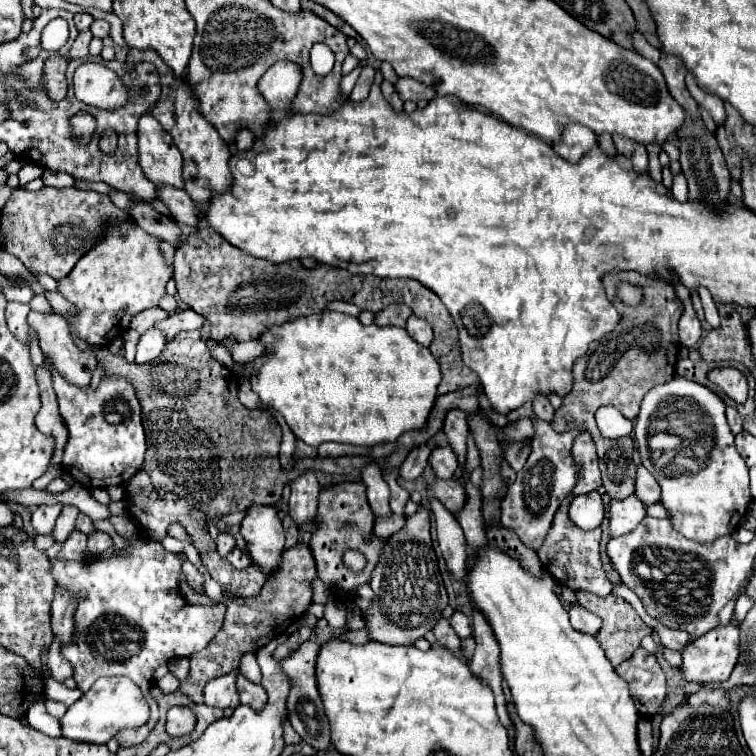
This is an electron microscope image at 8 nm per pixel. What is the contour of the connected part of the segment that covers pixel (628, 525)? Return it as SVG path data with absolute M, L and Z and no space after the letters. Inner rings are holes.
M633 494L625 500L611 500L609 504L609 536L623 536L637 528L645 516L645 504Z

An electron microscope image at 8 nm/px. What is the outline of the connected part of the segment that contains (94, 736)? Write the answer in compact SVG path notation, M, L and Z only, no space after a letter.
M125 676L117 678L99 678L87 694L83 694L61 718L61 734L75 742L89 744L107 744L113 734L121 728L141 726L149 720L149 706L141 690Z

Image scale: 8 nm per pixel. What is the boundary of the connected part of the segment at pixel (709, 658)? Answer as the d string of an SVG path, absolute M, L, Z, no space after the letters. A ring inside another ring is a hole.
M729 622L727 626L713 628L705 636L691 640L683 650L683 664L679 670L681 670L681 676L693 684L725 682L731 676L737 656L739 656L739 628L733 622Z

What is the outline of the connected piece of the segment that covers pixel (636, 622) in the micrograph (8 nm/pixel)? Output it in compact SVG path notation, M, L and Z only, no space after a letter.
M575 592L575 596L577 596L577 602L579 602L583 608L591 610L593 614L597 614L597 616L603 620L601 630L597 632L595 638L599 640L601 648L603 648L605 654L607 654L607 660L609 660L613 666L619 666L621 662L629 660L629 658L633 656L633 652L641 646L641 640L643 640L645 636L651 636L651 634L653 634L653 628L647 626L647 624L639 618L639 614L635 612L635 608L633 608L627 600L623 600L623 598L619 598L619 596L609 594L609 596L603 596L603 598L601 598L601 596L595 596L595 594L591 594L591 592Z

